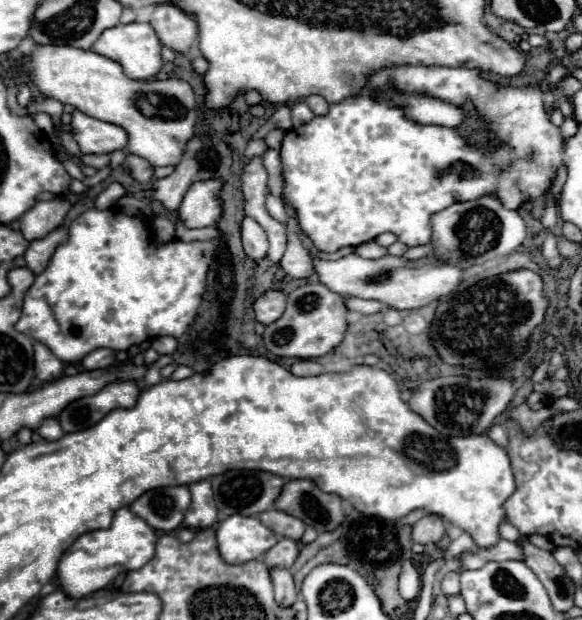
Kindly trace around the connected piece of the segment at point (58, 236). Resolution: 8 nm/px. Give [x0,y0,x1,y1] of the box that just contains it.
[24,229,66,275]

